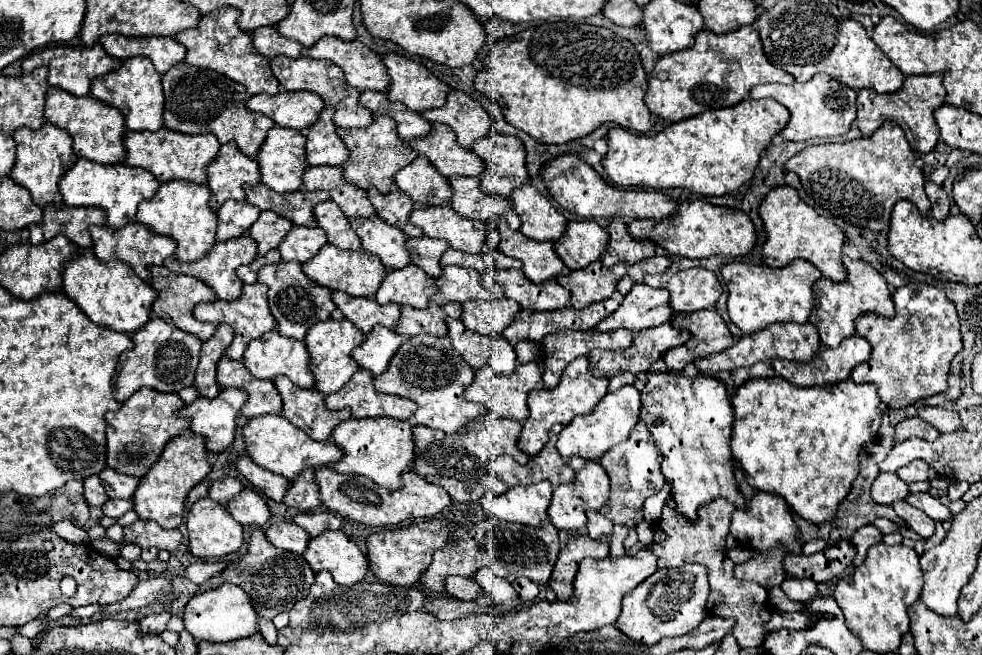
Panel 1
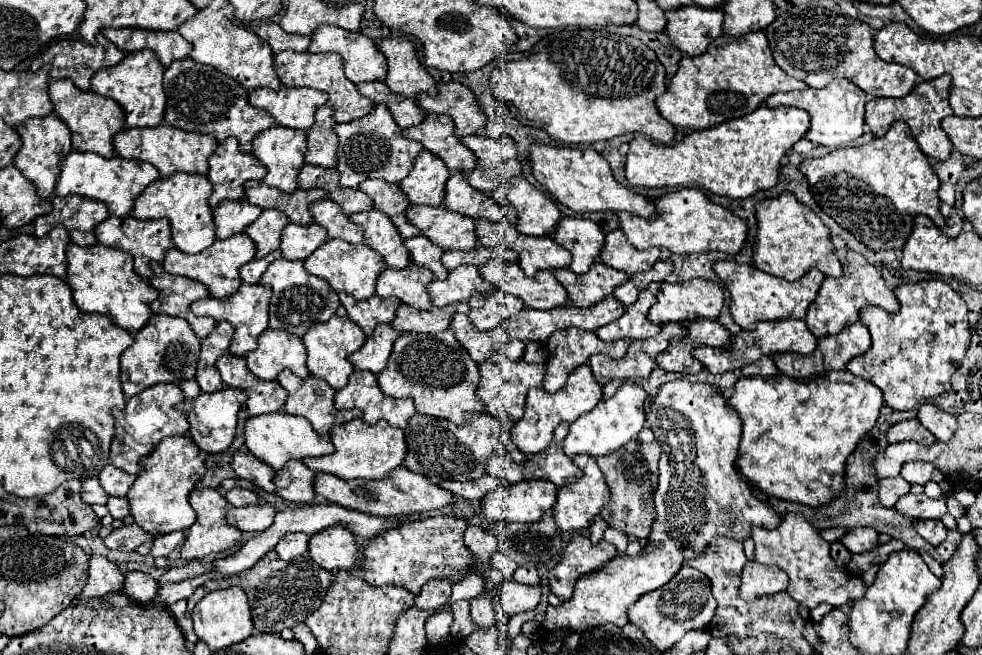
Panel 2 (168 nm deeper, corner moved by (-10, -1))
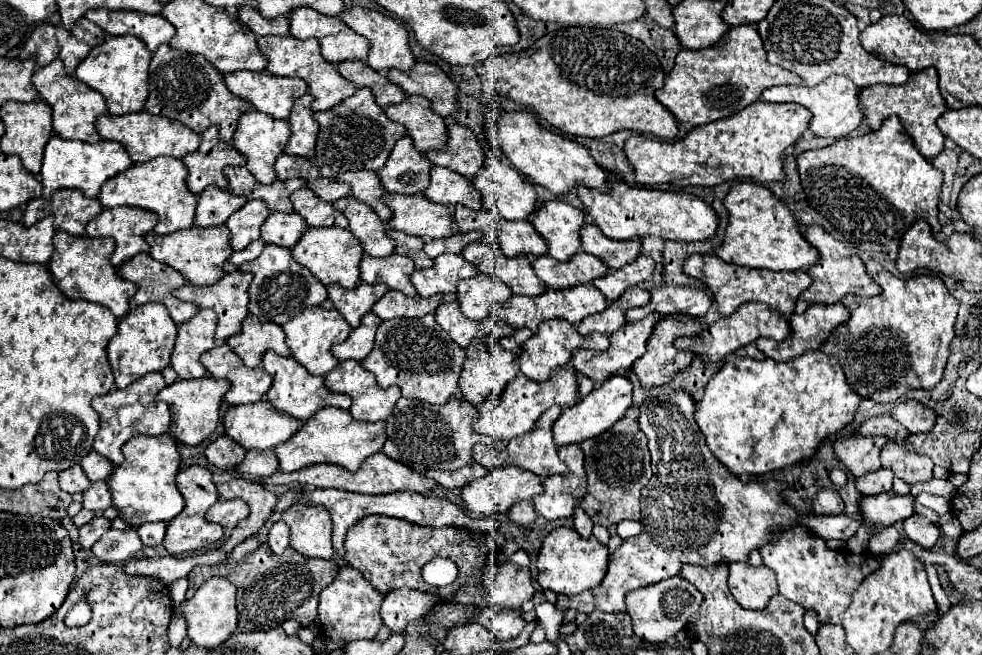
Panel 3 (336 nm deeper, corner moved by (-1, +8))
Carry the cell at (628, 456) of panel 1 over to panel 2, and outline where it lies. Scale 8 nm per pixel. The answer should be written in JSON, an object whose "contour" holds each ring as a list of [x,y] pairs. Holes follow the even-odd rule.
{"contour":[[[645,426],[637,438],[629,440],[621,450],[597,458],[601,472],[611,490],[611,502],[601,508],[601,518],[609,522],[611,528],[623,530],[625,534],[633,534],[637,538],[647,538],[651,532],[651,524],[655,520],[655,502],[653,494],[657,490],[657,464],[661,458],[661,446],[655,442],[653,432]]]}

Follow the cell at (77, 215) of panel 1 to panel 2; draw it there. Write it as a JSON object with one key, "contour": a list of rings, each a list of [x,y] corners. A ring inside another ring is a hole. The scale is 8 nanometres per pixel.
{"contour":[[[55,196],[53,198],[53,210],[47,216],[39,216],[35,220],[35,236],[41,238],[49,234],[57,224],[63,224],[71,240],[79,246],[93,246],[97,242],[95,238],[95,226],[103,222],[109,216],[109,210],[103,202],[81,198],[81,196]]]}

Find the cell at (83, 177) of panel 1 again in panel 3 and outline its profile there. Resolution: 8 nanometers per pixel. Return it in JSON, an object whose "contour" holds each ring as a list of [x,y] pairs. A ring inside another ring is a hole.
{"contour":[[[52,135],[46,149],[44,161],[40,171],[42,183],[42,197],[50,197],[56,189],[80,189],[88,197],[98,197],[100,187],[106,179],[126,171],[132,165],[126,149],[118,141],[98,141],[98,143],[80,143],[80,141],[66,141],[58,135]]]}

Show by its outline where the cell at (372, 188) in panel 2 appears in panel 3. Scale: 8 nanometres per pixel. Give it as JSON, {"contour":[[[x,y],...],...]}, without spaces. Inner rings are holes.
{"contour":[[[350,171],[350,173],[338,173],[336,181],[348,183],[352,187],[352,195],[358,197],[362,203],[366,203],[384,223],[388,217],[392,217],[388,205],[382,203],[384,187],[376,175],[376,171]]]}

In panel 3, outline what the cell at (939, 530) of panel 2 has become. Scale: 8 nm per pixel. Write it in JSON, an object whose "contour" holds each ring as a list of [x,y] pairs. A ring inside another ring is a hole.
{"contour":[[[912,515],[912,517],[904,519],[902,529],[910,541],[918,543],[924,549],[932,549],[940,537],[940,529],[932,521],[928,521],[926,517],[920,517],[920,515]]]}

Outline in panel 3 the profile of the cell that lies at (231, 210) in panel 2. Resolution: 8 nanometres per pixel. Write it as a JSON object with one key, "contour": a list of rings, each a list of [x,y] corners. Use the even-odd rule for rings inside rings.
{"contour":[[[208,187],[198,195],[198,207],[194,225],[196,227],[214,227],[226,223],[226,219],[246,203],[244,197],[232,195],[226,189]]]}

